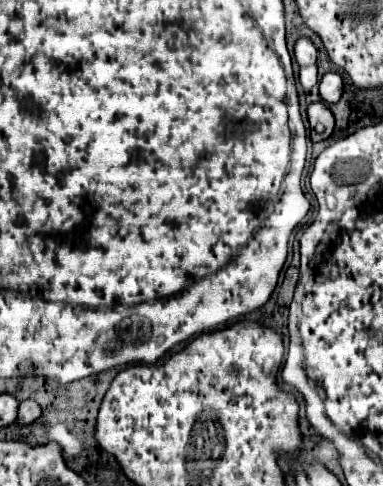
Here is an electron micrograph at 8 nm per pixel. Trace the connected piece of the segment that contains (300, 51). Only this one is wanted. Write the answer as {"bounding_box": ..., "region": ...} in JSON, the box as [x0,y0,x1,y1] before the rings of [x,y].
{"bounding_box":[294,38,316,66],"region":[[[300,38],[294,46],[294,58],[300,66],[316,64],[316,46],[308,38]]]}

